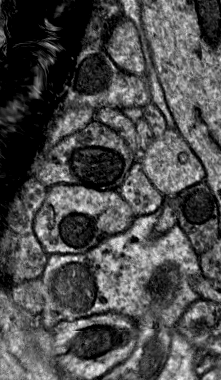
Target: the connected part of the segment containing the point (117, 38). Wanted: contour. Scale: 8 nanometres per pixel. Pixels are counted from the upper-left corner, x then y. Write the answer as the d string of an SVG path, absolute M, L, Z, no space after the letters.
M122 16L116 21L104 43L104 49L121 70L145 77L138 29L130 19Z

